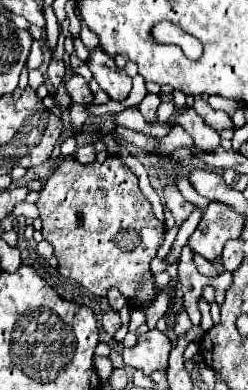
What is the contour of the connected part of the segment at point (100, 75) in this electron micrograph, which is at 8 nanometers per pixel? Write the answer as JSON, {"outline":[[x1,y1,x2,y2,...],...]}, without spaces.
{"outline":[[99,48,89,52,87,66,93,72,93,78,105,90,113,100,125,100,131,92,131,78,127,76,125,70,119,70,115,60]]}

